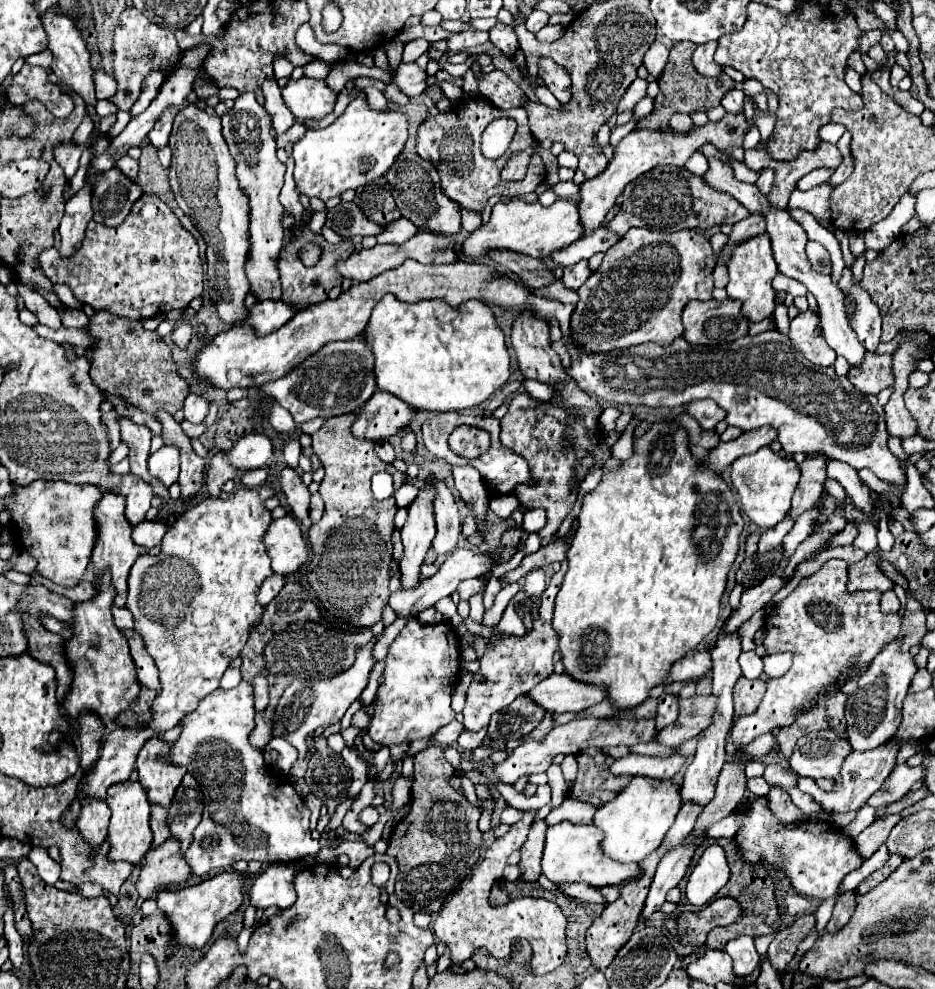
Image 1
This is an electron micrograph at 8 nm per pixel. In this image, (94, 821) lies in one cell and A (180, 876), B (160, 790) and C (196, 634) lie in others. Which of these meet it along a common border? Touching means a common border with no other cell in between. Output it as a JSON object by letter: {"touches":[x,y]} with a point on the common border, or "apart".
{"A":"apart","B":"apart","C":{"touches":[93,797]}}

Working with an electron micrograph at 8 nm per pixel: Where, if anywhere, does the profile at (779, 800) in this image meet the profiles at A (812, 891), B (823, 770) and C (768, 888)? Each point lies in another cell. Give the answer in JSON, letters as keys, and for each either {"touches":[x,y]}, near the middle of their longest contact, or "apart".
{"A":{"touches":[775,818]},"B":"apart","C":"apart"}

